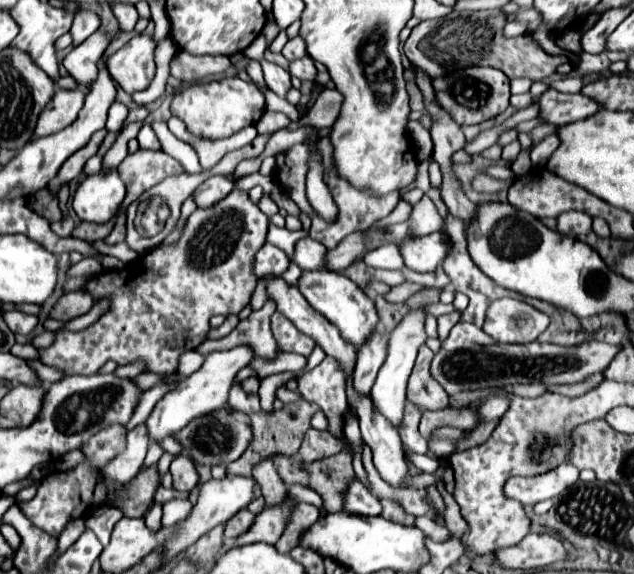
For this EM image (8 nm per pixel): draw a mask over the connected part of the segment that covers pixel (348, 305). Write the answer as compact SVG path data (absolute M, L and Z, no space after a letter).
M304 271L298 279L298 289L306 297L306 301L332 325L336 325L340 335L344 335L344 339L348 339L348 343L352 343L356 349L360 349L378 331L376 327L380 319L374 301L346 275L334 271Z

